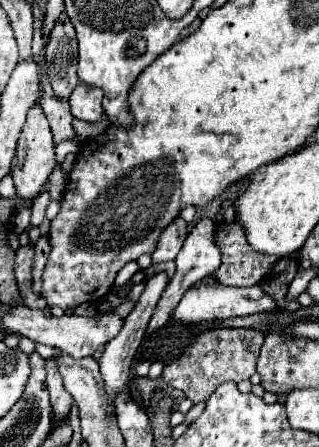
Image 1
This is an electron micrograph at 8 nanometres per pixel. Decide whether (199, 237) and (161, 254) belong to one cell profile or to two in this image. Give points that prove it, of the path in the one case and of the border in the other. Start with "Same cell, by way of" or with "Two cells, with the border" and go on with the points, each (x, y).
Two cells, with the border (175, 260), (189, 233)

